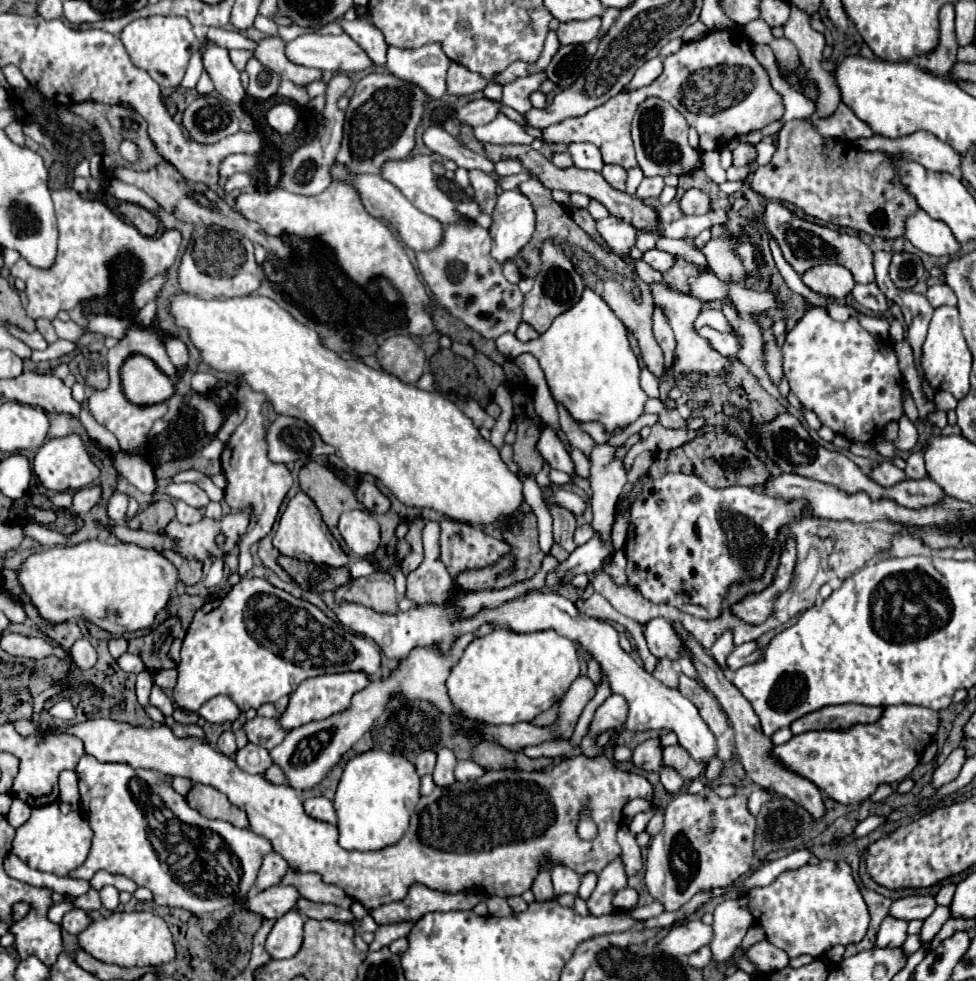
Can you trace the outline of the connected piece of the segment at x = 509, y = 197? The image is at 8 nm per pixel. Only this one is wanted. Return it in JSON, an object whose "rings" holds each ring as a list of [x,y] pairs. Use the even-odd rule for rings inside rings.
{"rings":[[[508,190],[498,196],[492,212],[492,258],[498,264],[512,260],[522,246],[526,246],[534,232],[534,212],[528,198],[516,190]]]}

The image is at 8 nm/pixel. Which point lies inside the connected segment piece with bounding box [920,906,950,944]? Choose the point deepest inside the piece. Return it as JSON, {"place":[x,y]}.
{"place":[933,923]}

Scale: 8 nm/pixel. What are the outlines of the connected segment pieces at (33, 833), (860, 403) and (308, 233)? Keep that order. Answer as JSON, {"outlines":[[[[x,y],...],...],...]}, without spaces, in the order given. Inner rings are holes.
{"outlines":[[[[48,804],[44,808],[34,808],[28,822],[24,822],[16,830],[12,854],[16,854],[30,868],[36,868],[40,872],[68,876],[70,870],[78,868],[86,860],[90,844],[92,844],[92,828],[88,826],[86,818],[80,812],[62,814],[58,804]]],[[[824,308],[808,310],[800,322],[788,332],[782,346],[784,354],[784,374],[788,378],[792,394],[812,410],[822,426],[828,426],[850,442],[872,442],[872,438],[884,432],[884,426],[902,416],[902,390],[904,380],[898,370],[898,358],[890,342],[872,336],[864,330],[858,318],[848,318],[846,322],[832,320]]],[[[330,184],[320,196],[310,198],[296,196],[282,188],[274,188],[264,194],[262,192],[240,194],[236,198],[234,208],[244,218],[258,222],[262,230],[268,232],[270,236],[296,234],[300,238],[316,238],[320,242],[326,242],[334,250],[342,270],[356,284],[366,284],[372,276],[380,274],[386,276],[404,298],[408,332],[414,336],[428,336],[434,332],[432,318],[426,312],[430,296],[426,294],[424,284],[420,282],[410,258],[406,256],[400,242],[392,236],[390,228],[384,226],[380,220],[368,216],[368,212],[364,212],[360,198],[356,196],[356,190],[350,184]]]]}

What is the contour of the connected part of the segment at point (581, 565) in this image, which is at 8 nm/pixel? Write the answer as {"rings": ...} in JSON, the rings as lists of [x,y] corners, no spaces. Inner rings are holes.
{"rings":[[[594,534],[586,544],[576,546],[574,552],[564,562],[560,562],[556,570],[546,574],[546,582],[542,588],[526,590],[526,594],[530,594],[530,592],[542,592],[542,594],[558,592],[564,584],[570,584],[574,576],[592,574],[592,572],[600,570],[602,564],[606,562],[606,558],[612,556],[612,552],[614,552],[612,540],[602,540],[600,534]]]}

